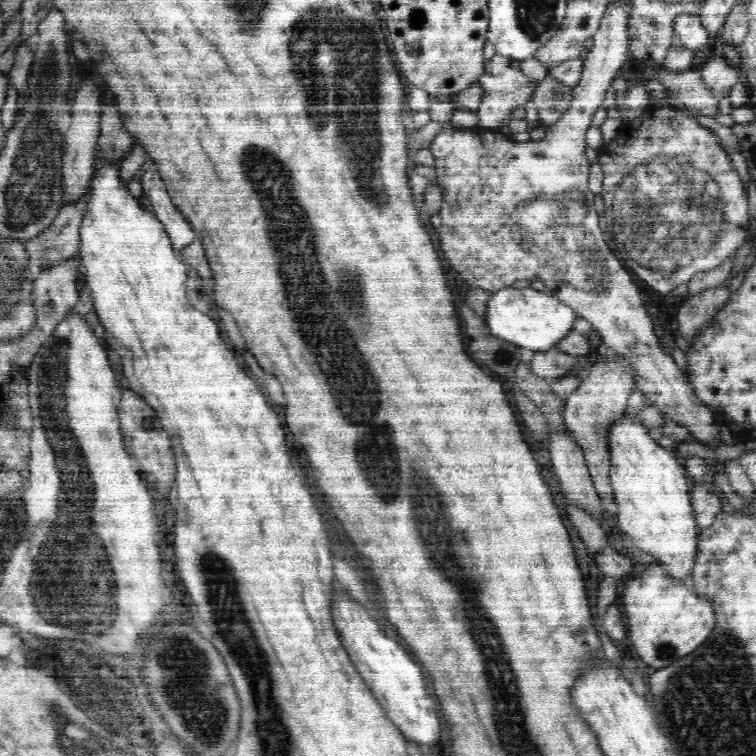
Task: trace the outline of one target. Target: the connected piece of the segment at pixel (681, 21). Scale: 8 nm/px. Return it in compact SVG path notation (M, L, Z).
M678 14L674 18L674 38L684 48L696 50L696 48L706 48L711 42L707 38L706 28L702 26L699 15Z

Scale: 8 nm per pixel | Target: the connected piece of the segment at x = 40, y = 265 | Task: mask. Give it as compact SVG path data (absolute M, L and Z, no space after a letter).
M89 190L74 204L64 204L44 234L24 242L30 265L41 272L46 265L56 264L61 256L72 258L74 252L78 252L78 228L83 221L88 196Z

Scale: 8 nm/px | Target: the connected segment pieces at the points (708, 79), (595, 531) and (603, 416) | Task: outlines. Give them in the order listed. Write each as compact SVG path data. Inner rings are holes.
M725 56L711 58L699 66L699 71L704 84L716 99L728 97L732 87L743 81L741 71L726 62Z
M569 505L567 506L567 513L570 526L576 530L590 553L598 554L598 552L602 552L604 548L610 546L608 536L594 516L576 506L570 508Z
M602 355L599 360L587 371L584 380L575 391L565 399L562 409L562 418L565 427L572 433L574 441L583 450L585 463L589 468L593 484L596 485L597 495L602 500L615 498L609 479L610 453L607 441L607 432L611 422L618 420L628 406L628 397L636 388L631 368L622 358L615 356L616 361L606 361Z

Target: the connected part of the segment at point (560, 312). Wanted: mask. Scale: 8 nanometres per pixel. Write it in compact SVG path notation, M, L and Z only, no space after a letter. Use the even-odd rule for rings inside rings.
M506 287L493 291L486 308L486 322L491 334L500 336L500 338L513 342L518 346L530 348L535 352L550 350L550 348L554 347L559 340L562 340L572 330L572 323L576 320L576 317L578 317L577 312L564 304L554 294L532 288L518 290L517 288Z

